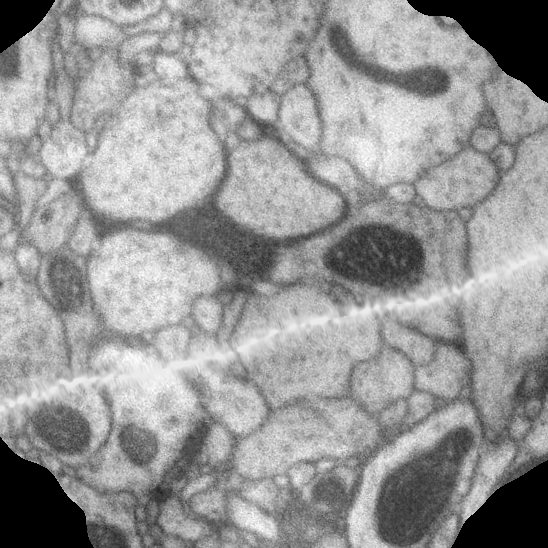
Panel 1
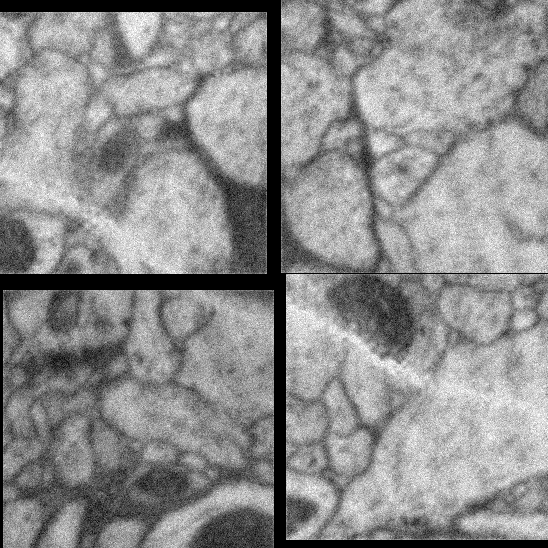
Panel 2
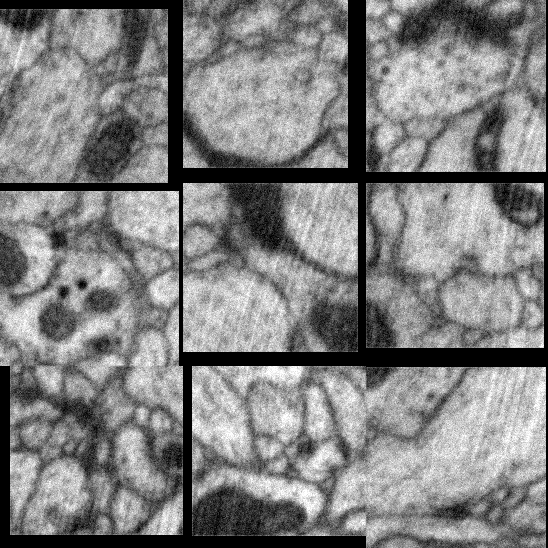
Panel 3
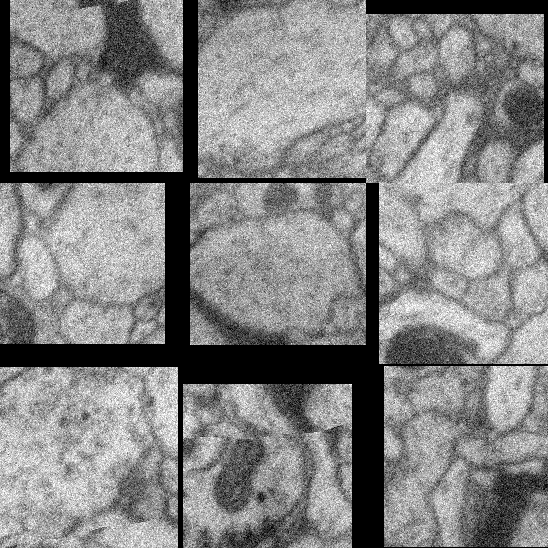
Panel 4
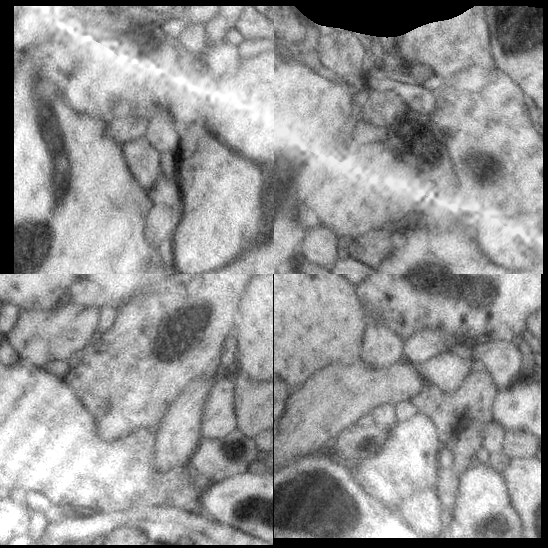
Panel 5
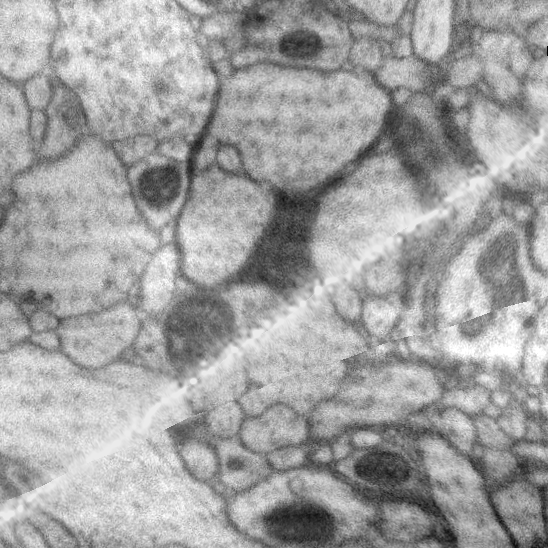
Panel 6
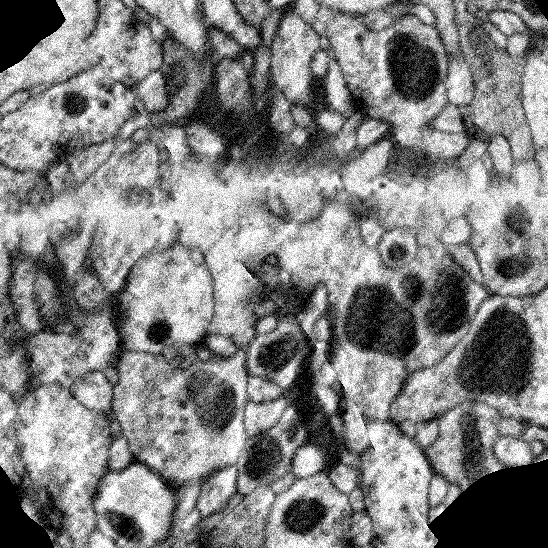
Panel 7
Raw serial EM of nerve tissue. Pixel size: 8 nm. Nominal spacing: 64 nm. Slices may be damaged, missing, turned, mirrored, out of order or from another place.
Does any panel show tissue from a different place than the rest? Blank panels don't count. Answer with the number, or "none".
7

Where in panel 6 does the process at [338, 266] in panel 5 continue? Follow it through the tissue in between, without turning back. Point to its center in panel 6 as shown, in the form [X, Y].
[378, 316]

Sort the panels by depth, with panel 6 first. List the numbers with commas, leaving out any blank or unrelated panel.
6, 4, 2, 1, 3, 5

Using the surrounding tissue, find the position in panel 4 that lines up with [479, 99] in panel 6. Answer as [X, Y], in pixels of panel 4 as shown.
[451, 472]

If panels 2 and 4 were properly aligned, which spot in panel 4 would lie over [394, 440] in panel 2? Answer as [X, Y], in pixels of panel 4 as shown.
[212, 64]

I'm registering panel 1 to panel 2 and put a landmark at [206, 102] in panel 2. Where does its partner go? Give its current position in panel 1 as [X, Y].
[98, 190]

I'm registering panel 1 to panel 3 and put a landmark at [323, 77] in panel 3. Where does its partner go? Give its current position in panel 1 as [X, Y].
[182, 97]

